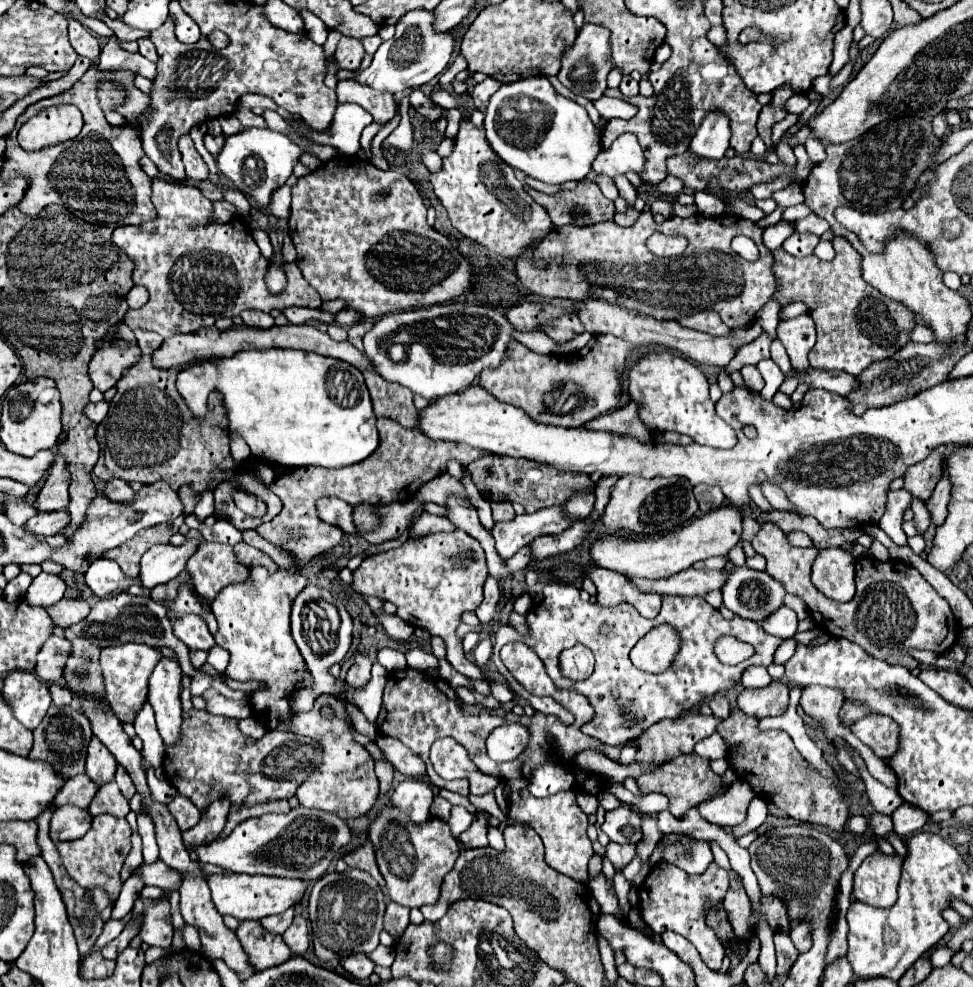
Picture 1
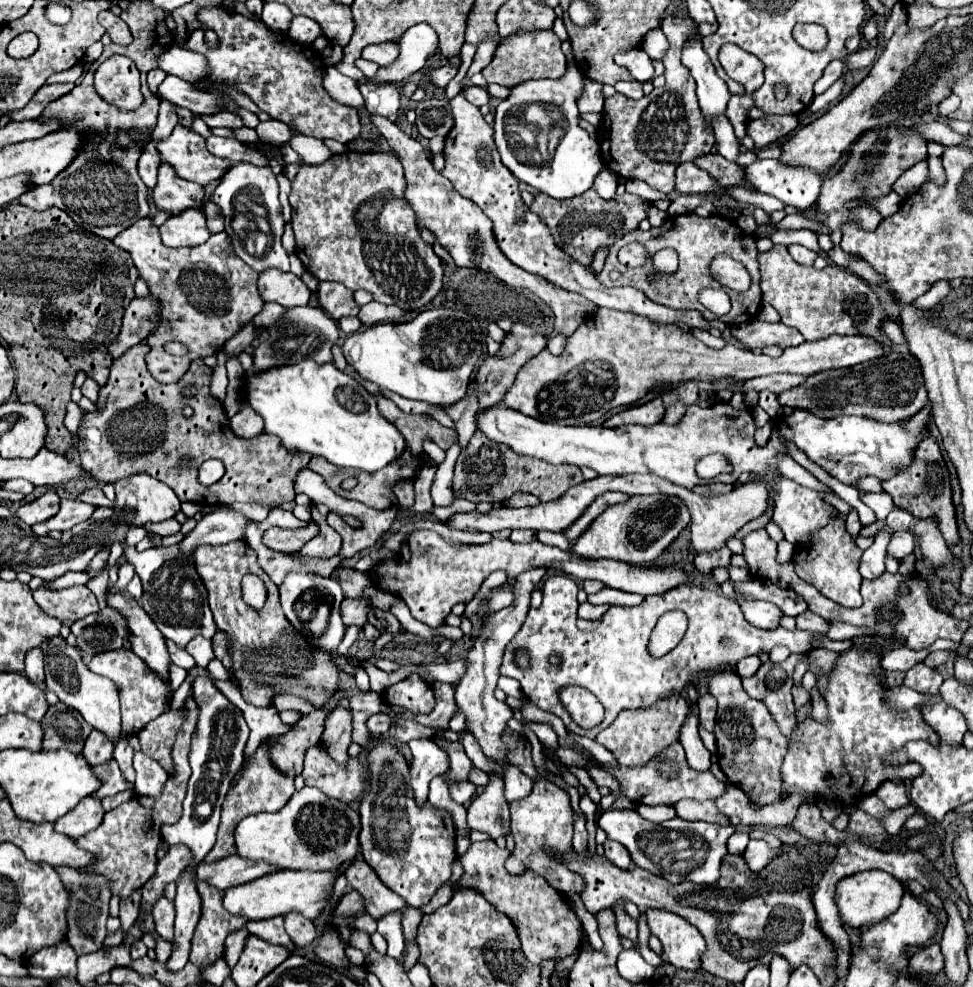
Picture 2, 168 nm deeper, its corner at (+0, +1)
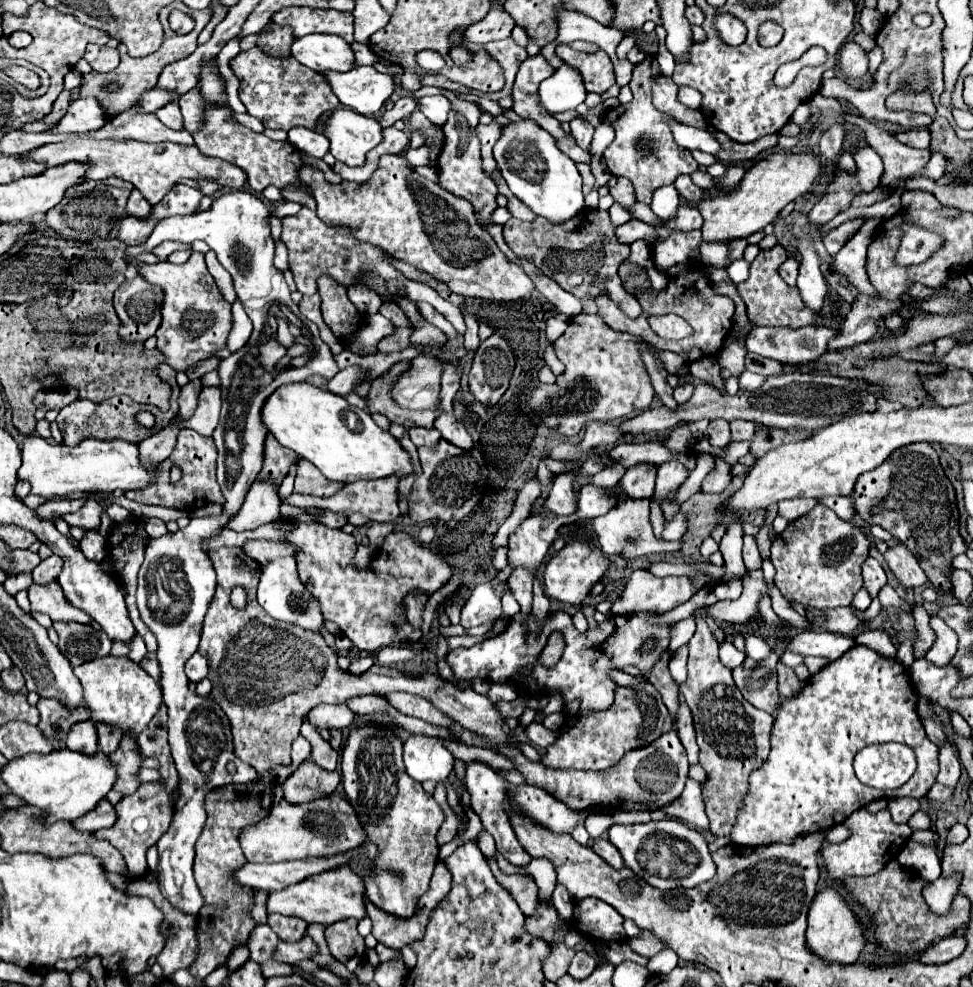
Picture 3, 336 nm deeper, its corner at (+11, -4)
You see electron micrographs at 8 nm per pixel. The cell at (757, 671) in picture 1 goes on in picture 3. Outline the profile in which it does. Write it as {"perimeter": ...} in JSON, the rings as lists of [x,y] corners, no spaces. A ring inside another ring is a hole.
{"perimeter":[[[725,640],[725,642],[719,646],[719,658],[721,658],[721,662],[723,662],[725,666],[735,668],[735,666],[739,666],[739,664],[745,660],[745,654],[743,654],[741,650],[737,650],[731,642]]]}

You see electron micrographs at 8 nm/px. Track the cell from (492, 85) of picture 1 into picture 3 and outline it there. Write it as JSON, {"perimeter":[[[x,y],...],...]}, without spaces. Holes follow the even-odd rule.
{"perimeter":[[[441,94],[435,96],[423,96],[419,98],[419,110],[425,114],[427,120],[431,120],[435,126],[443,126],[447,120],[447,112],[449,112],[449,100]]]}

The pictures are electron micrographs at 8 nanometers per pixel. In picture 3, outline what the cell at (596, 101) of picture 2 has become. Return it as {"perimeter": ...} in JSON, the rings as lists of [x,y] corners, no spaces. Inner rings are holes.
{"perimeter":[[[571,120],[569,122],[569,126],[571,126],[571,136],[573,136],[573,140],[575,140],[575,144],[577,146],[581,146],[585,152],[589,152],[589,146],[591,146],[591,136],[593,136],[593,126],[591,124],[587,124],[587,122],[583,122],[583,120]]]}

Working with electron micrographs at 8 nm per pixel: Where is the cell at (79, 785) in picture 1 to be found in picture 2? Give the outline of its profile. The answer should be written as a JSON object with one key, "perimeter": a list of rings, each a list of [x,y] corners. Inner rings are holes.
{"perimeter":[[[112,759],[110,763],[106,765],[100,765],[100,767],[94,767],[96,771],[96,777],[100,779],[100,791],[94,795],[96,799],[104,799],[106,795],[116,795],[120,791],[126,791],[130,789],[130,785],[126,783],[126,779],[122,777],[120,769],[118,769],[118,763]]]}

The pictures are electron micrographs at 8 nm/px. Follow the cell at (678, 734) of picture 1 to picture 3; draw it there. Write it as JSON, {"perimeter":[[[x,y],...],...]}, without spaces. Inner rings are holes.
{"perimeter":[[[643,682],[633,686],[617,686],[613,706],[603,712],[589,712],[589,716],[579,716],[577,722],[569,730],[561,732],[547,748],[545,756],[541,756],[541,762],[549,768],[605,770],[617,764],[625,752],[651,744],[671,728],[673,718],[653,684]]]}

